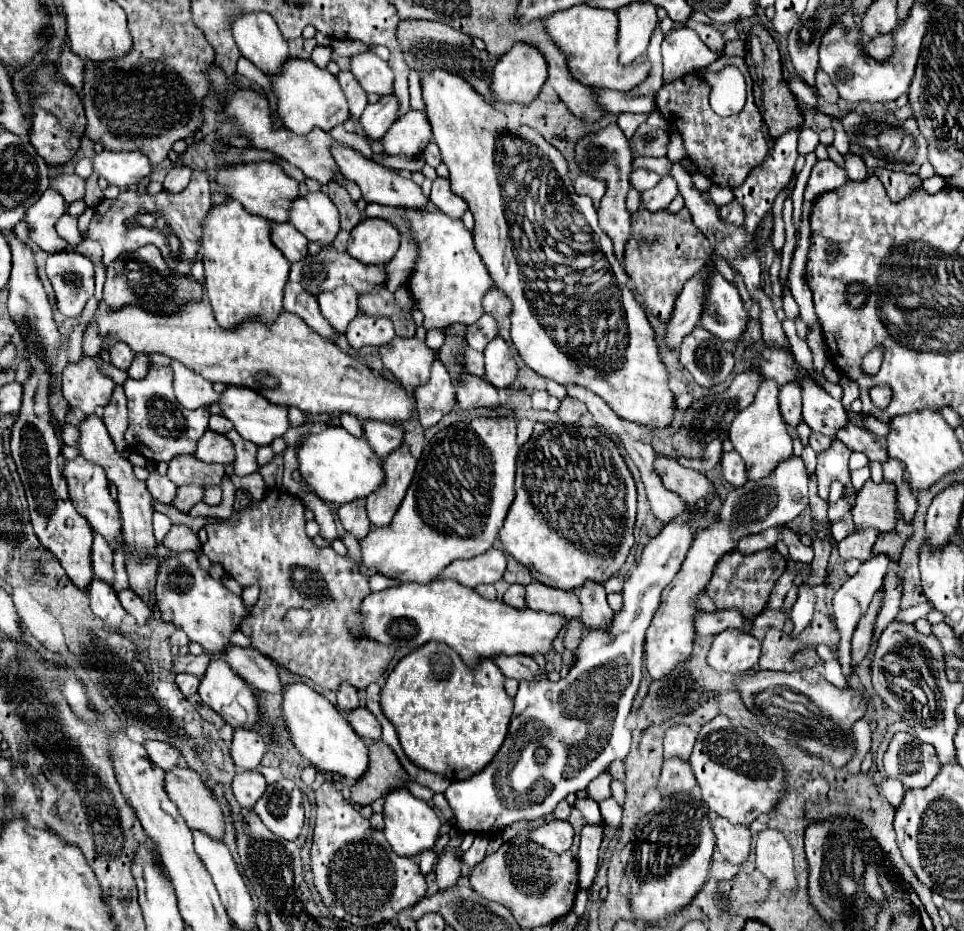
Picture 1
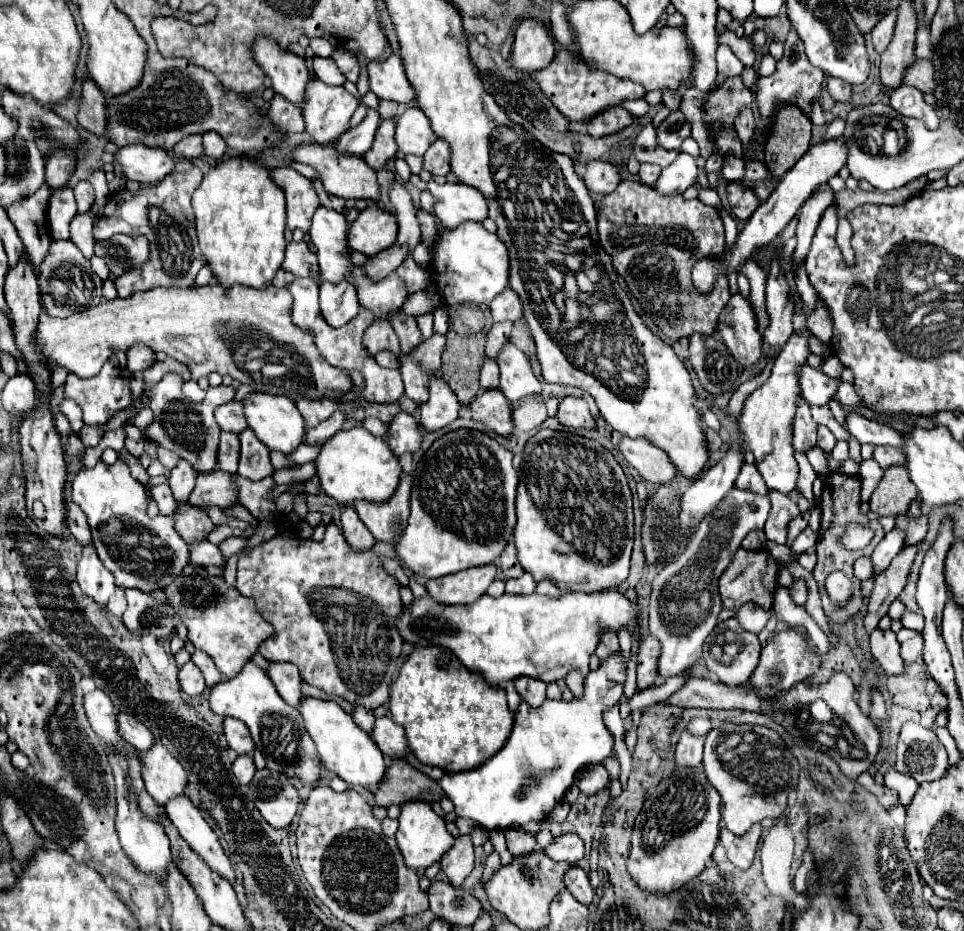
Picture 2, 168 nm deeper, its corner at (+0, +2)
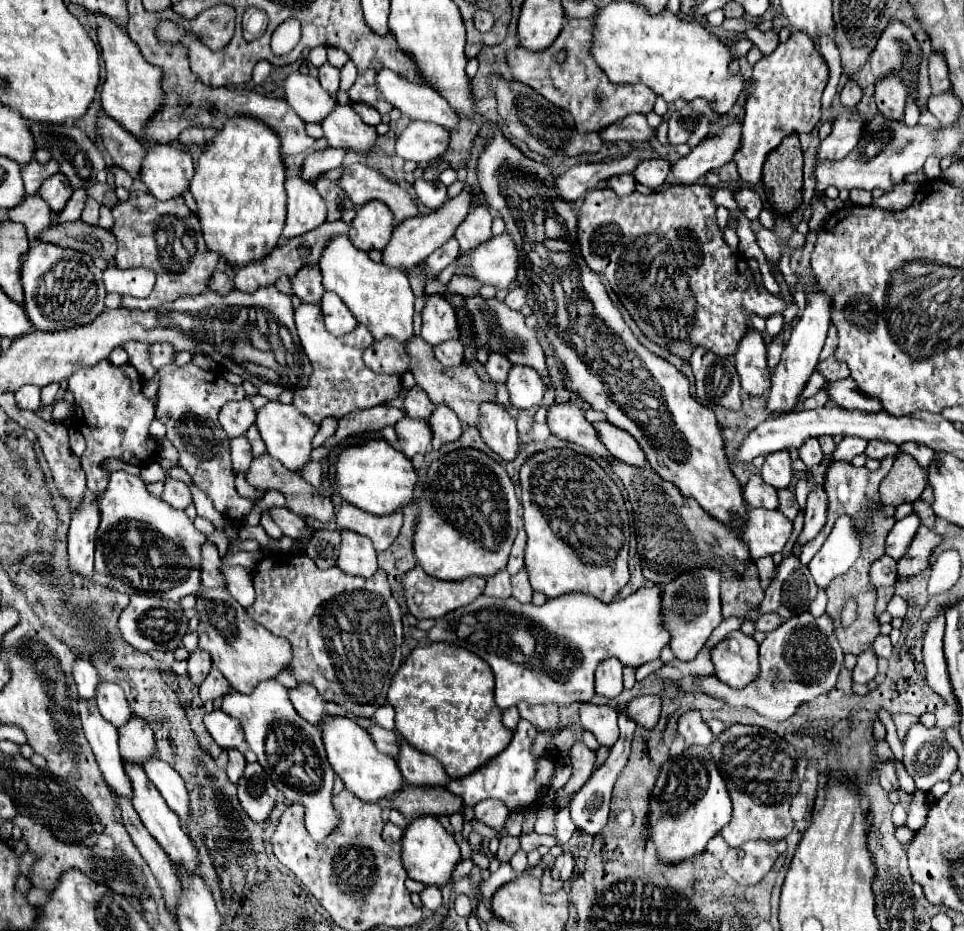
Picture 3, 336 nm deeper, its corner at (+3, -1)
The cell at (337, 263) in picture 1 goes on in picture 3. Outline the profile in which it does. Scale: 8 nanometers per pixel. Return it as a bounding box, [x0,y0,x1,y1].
[383,185,475,271]

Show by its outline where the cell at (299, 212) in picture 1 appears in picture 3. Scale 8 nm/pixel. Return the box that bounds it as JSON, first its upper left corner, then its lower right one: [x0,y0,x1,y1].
[319,235,413,343]

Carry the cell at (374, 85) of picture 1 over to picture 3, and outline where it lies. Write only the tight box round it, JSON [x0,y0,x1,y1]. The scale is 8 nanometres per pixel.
[377,69,459,129]

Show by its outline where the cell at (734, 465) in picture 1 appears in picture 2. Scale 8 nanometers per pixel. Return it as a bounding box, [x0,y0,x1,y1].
[736,464,768,494]

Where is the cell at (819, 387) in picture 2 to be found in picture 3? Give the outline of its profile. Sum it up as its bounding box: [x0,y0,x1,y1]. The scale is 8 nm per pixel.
[825,377,881,411]

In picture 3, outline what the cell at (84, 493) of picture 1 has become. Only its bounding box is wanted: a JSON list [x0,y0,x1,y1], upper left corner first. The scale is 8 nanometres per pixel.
[93,471,205,601]

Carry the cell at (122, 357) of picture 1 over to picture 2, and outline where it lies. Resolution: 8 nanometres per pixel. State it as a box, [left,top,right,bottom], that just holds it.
[128,344,156,372]

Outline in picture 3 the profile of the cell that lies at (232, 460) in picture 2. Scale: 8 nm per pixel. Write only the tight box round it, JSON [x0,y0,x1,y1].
[231,437,251,473]

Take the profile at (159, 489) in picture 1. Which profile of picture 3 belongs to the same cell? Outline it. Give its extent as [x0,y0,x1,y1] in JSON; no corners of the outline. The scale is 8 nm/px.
[201,541,223,587]

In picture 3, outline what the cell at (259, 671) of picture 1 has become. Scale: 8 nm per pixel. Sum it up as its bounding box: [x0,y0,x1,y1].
[289,683,327,725]

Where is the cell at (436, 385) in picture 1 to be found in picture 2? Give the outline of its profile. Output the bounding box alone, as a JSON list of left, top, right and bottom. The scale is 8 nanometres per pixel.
[418,376,460,432]

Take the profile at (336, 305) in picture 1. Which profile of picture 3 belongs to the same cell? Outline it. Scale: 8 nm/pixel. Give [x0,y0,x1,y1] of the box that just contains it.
[321,293,357,335]

